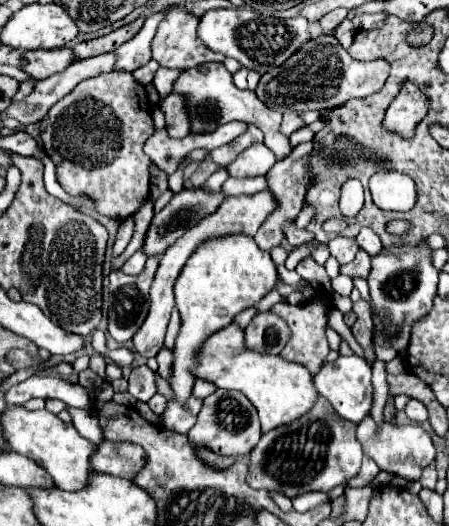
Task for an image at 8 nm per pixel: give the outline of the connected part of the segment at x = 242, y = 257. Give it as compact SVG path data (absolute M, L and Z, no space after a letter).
M224 236L208 240L206 244L198 246L194 256L190 256L174 286L176 308L182 324L174 344L172 374L168 380L174 398L166 402L166 410L162 414L162 426L166 430L186 434L196 422L196 416L186 408L186 402L192 396L192 386L196 380L194 368L200 362L202 344L212 334L226 328L236 314L256 306L276 286L276 280L278 270L270 258L270 252L260 250L248 236Z

